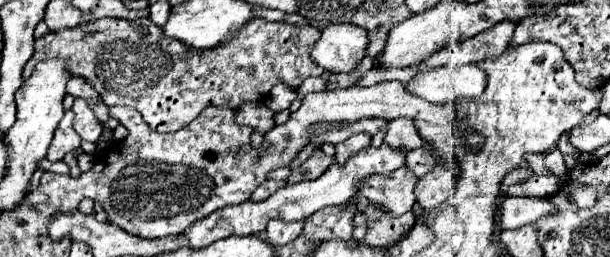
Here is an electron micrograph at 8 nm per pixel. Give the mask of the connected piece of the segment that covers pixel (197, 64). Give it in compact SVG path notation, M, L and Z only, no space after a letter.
M102 18L90 22L86 30L72 28L72 30L58 30L46 34L34 42L34 54L30 62L24 66L22 76L28 78L36 66L36 62L44 58L62 56L66 60L68 70L72 76L86 78L102 96L106 106L122 104L138 110L144 120L156 132L176 132L188 126L202 108L206 106L228 106L240 108L246 102L256 102L268 96L270 88L276 82L286 82L298 88L310 76L322 76L324 68L320 68L312 58L310 52L320 38L320 28L308 24L286 24L286 22L268 22L264 18L256 18L248 22L232 42L216 46L212 50L196 50L190 48L174 38L164 36L162 28L152 24L148 18L140 20L120 20L120 18Z

